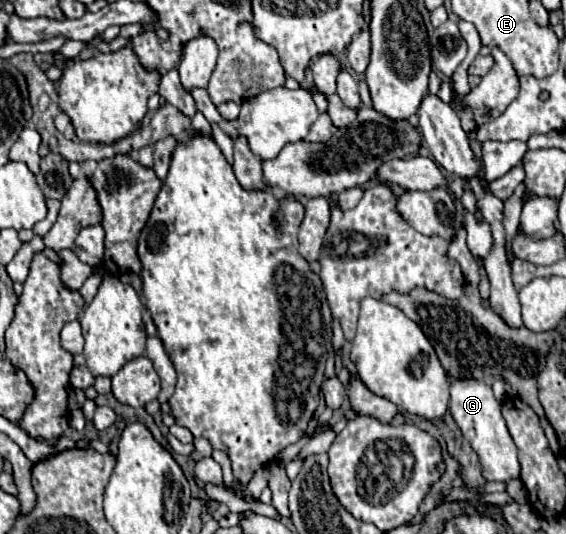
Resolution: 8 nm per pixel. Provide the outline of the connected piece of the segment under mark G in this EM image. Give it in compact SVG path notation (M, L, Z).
M450 379L450 411L460 427L462 435L470 441L474 451L480 455L484 477L488 481L510 481L512 477L520 477L520 463L516 459L516 445L508 433L506 421L500 413L500 401L494 397L492 387L480 379Z

